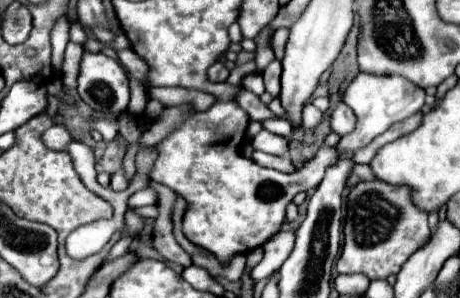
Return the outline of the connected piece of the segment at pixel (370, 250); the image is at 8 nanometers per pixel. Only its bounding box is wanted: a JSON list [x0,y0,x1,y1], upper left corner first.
[337,179,429,281]

